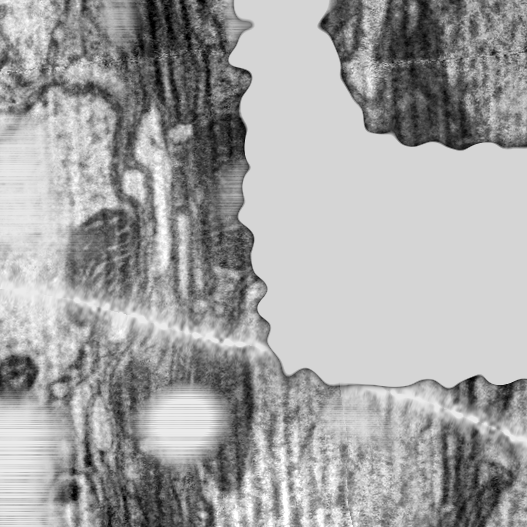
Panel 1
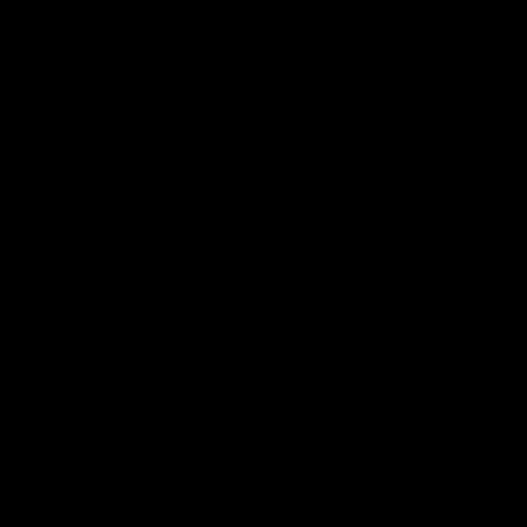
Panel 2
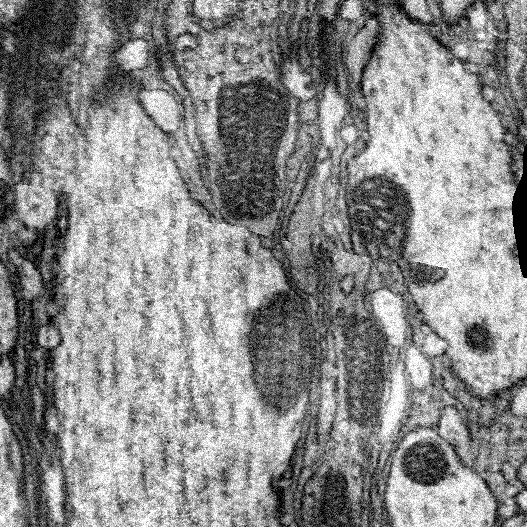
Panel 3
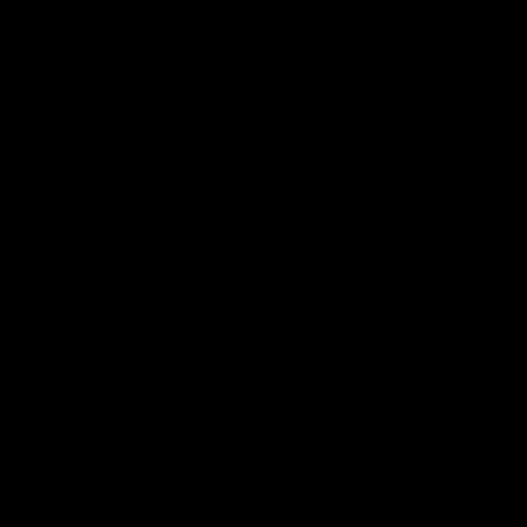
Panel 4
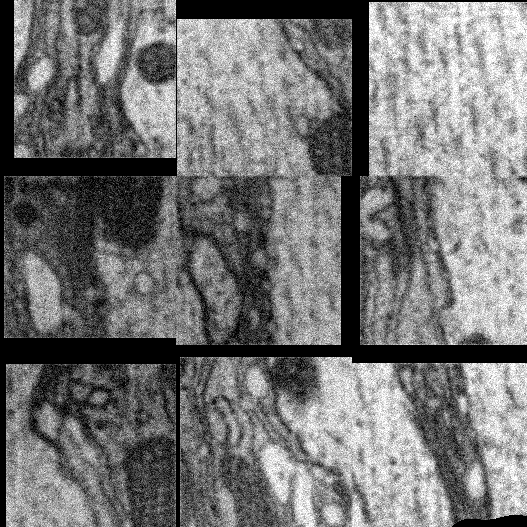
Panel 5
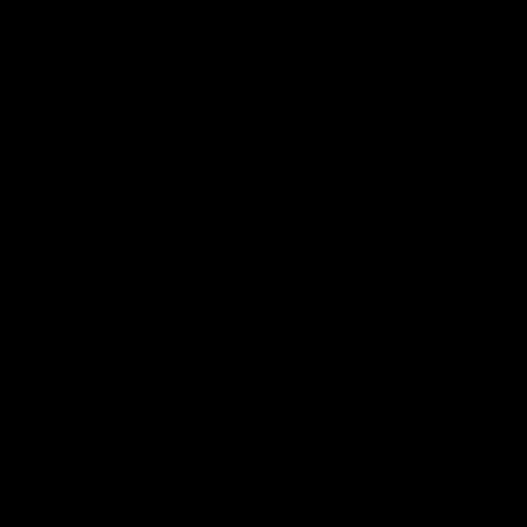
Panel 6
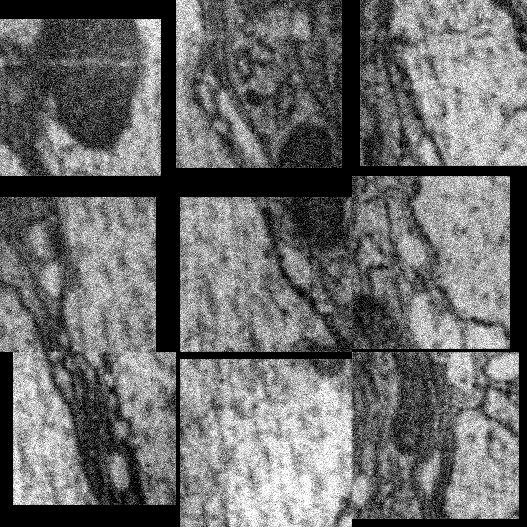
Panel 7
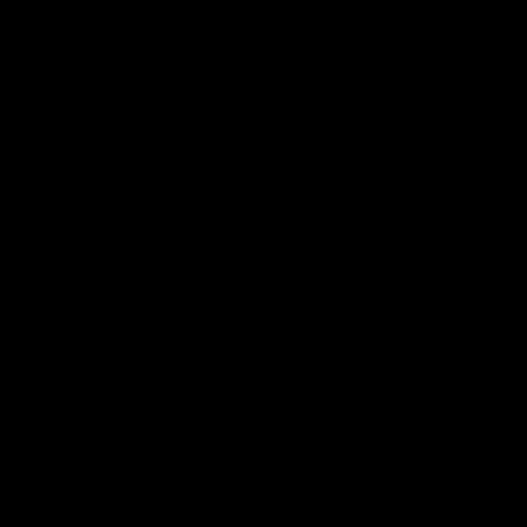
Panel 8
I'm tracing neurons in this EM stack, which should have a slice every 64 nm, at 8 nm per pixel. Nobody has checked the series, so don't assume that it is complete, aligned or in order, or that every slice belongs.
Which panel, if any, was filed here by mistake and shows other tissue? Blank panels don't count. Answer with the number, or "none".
none

